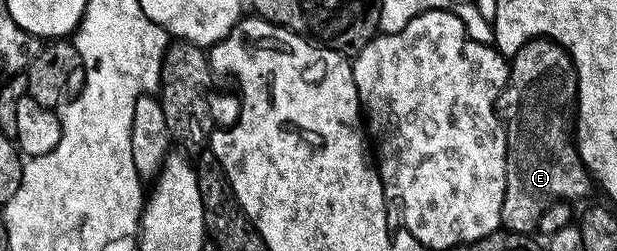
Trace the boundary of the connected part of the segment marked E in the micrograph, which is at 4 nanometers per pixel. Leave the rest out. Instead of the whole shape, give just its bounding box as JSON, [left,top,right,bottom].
[500,38,593,234]

